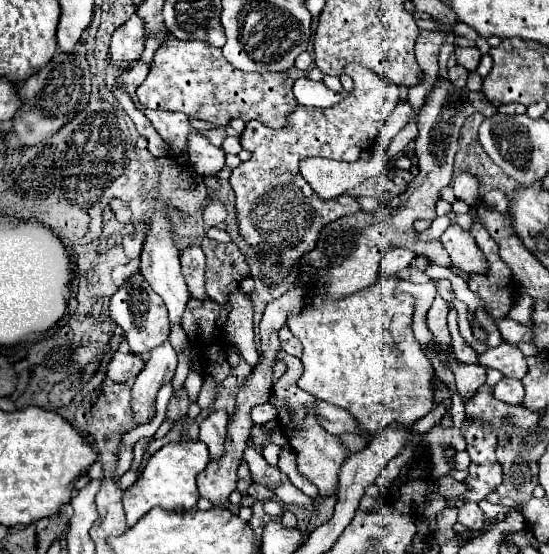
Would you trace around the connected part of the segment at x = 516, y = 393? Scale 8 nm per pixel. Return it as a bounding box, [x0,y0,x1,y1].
[491,378,523,404]

